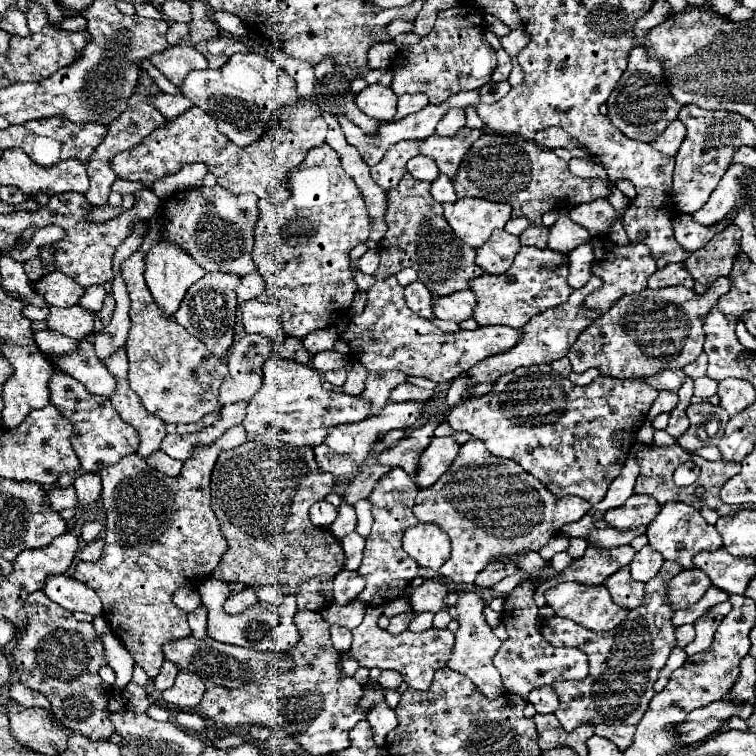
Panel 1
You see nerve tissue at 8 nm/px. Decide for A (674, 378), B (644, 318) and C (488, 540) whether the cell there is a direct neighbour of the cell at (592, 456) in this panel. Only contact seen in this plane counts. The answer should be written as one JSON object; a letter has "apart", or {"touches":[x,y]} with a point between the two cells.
{"A":{"touches":[651,385]},"B":{"touches":[621,378]},"C":{"touches":[530,473]}}

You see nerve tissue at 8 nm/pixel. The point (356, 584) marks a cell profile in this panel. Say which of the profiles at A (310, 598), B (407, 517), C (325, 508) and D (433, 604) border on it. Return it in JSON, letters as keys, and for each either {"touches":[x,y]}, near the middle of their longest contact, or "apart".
{"A":{"touches":[332,584]},"B":{"touches":[365,583]},"C":"apart","D":"apart"}

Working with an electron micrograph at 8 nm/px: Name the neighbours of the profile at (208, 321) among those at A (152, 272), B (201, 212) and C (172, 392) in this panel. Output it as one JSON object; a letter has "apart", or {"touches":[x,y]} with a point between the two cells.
{"A":{"touches":[185,294]},"B":{"touches":[224,272]},"C":{"touches":[198,339]}}

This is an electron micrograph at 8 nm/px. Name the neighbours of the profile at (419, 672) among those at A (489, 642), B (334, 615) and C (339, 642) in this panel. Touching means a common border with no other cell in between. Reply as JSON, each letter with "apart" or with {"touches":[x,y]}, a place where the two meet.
{"A":{"touches":[452,650]},"B":{"touches":[362,620]},"C":{"touches":[351,642]}}

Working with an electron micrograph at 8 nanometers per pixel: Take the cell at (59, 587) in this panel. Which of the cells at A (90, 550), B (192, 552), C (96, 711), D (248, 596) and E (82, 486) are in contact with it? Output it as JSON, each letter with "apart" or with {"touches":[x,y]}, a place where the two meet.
{"A":"apart","B":{"touches":[92,589]},"C":{"touches":[56,603]},"D":"apart","E":"apart"}

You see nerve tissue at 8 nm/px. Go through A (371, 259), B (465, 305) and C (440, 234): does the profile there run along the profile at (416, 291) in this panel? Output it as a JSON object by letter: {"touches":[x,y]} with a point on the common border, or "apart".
{"A":"apart","B":{"touches":[431,306]},"C":{"touches":[426,287]}}

